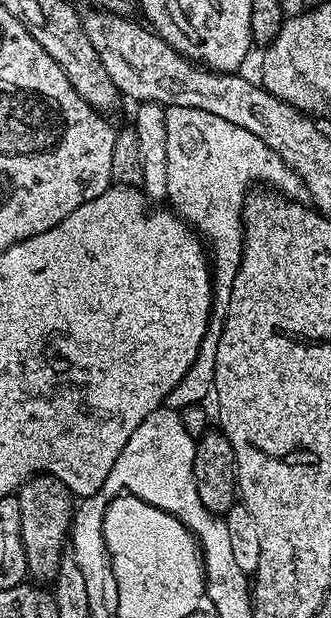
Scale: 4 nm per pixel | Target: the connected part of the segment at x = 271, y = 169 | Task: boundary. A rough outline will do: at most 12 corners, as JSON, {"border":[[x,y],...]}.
{"border":[[166,108],[169,207],[204,241],[212,299],[192,366],[166,395],[211,395],[253,180],[297,197],[256,134]]}

